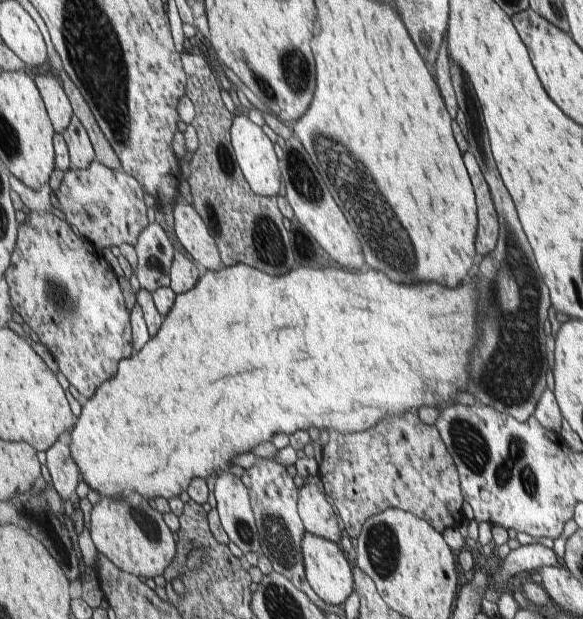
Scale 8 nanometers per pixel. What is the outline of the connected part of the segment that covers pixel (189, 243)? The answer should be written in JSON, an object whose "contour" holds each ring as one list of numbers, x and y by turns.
{"contour":[[179,200,172,209,177,238,189,255,208,271,223,269,215,234,193,204]]}

